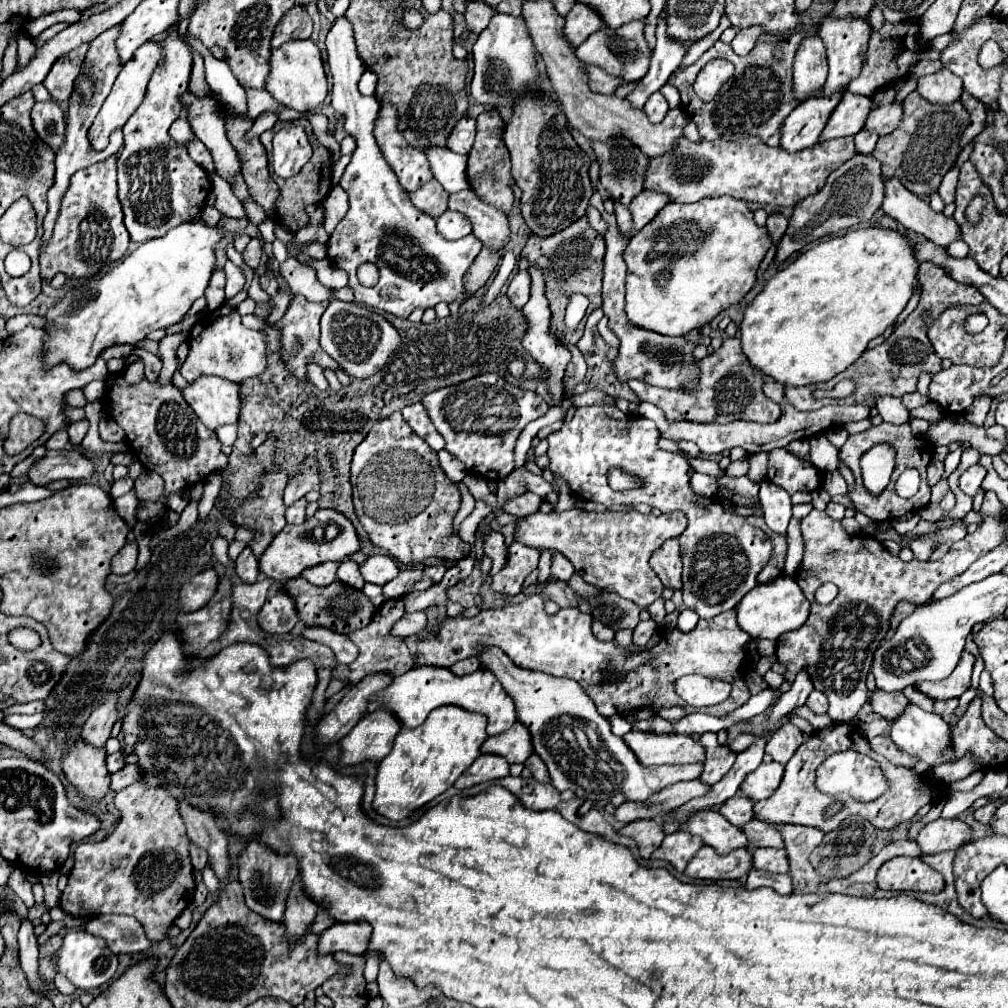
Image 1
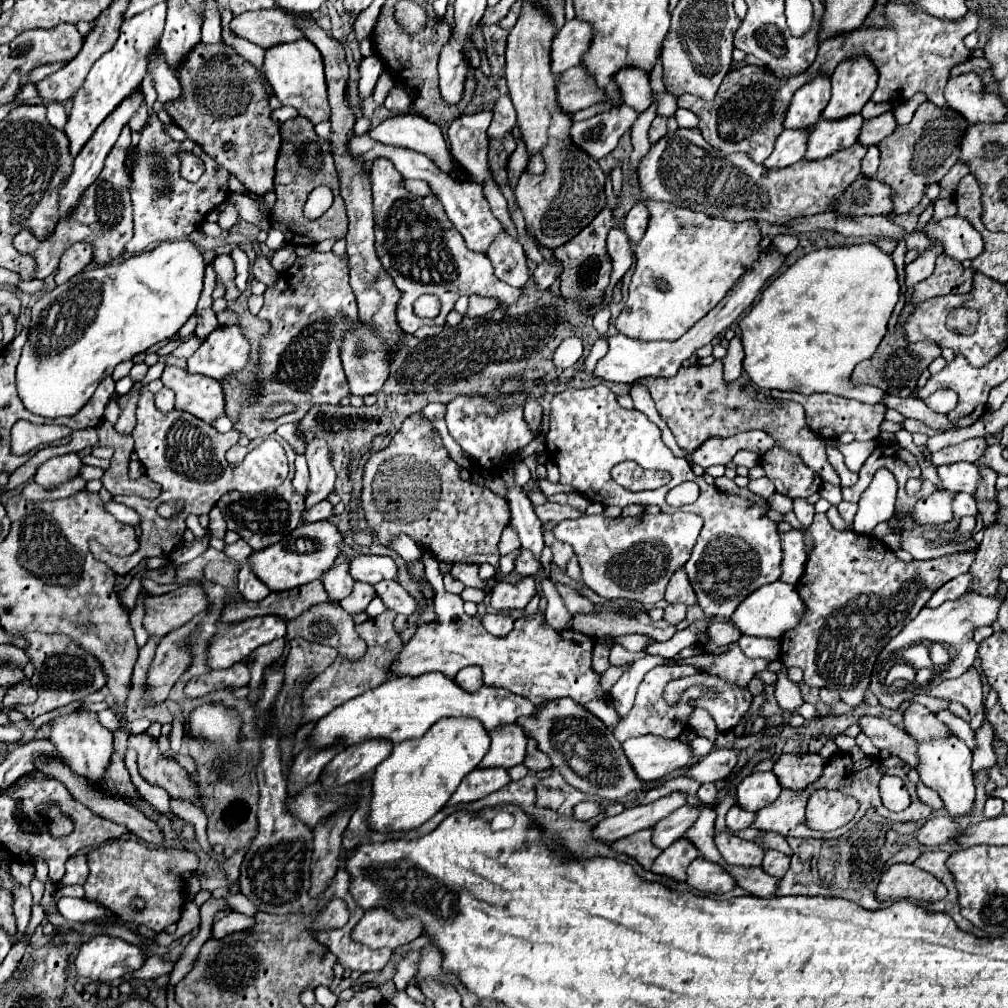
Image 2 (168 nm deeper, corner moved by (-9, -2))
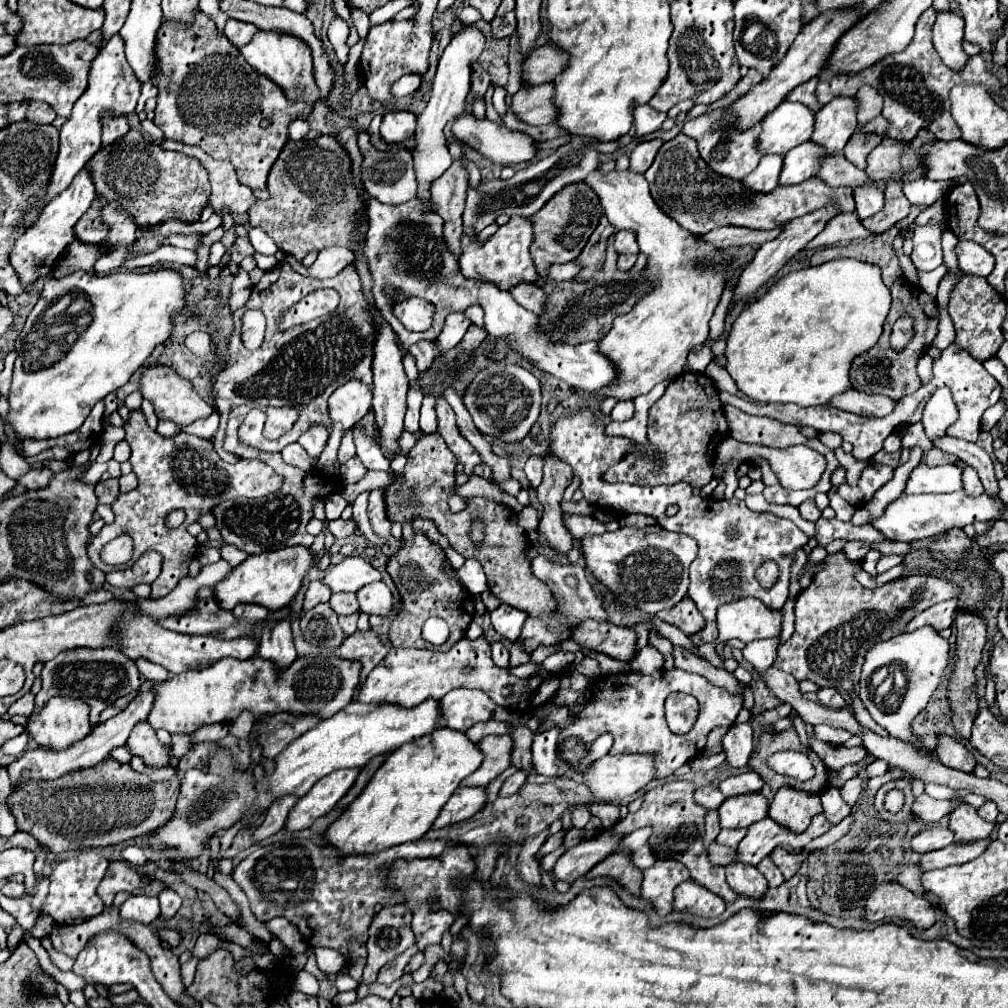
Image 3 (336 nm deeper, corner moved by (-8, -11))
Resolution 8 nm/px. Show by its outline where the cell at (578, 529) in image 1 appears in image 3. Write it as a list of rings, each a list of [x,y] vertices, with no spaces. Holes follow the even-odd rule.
[[[659,525],[645,529],[621,527],[603,535],[589,535],[581,539],[581,553],[585,571],[599,581],[607,591],[615,593],[621,605],[637,607],[653,617],[655,613],[673,607],[687,593],[689,565],[695,559],[697,541],[685,533],[673,533]]]

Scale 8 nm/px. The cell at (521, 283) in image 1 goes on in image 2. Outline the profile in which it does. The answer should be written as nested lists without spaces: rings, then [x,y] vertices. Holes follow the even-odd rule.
[[[544,260],[544,262],[538,264],[538,268],[534,270],[534,280],[536,280],[538,288],[544,290],[544,288],[550,288],[550,286],[552,286],[552,282],[560,276],[560,272],[562,272],[560,260],[554,260],[554,262]]]

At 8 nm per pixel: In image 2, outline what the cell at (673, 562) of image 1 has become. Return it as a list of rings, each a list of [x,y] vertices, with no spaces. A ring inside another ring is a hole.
[[[678,570],[678,572],[672,576],[672,580],[670,580],[668,588],[666,588],[664,600],[670,602],[670,604],[676,604],[676,602],[682,602],[682,604],[686,604],[686,606],[696,604],[694,590],[692,590],[692,586],[690,586],[688,576],[686,576],[684,570]]]

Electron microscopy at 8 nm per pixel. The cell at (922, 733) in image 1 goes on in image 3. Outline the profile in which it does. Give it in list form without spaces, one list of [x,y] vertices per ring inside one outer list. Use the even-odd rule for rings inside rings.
[[[957,803],[957,809],[949,813],[949,829],[955,833],[957,843],[985,839],[993,831],[993,823],[983,821],[977,815],[977,809],[967,803]]]

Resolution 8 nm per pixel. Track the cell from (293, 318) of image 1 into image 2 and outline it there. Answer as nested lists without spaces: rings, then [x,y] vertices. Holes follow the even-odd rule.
[[[312,250],[308,256],[296,258],[288,270],[280,272],[276,284],[266,288],[264,308],[258,312],[258,318],[268,320],[272,328],[268,332],[268,338],[264,336],[258,346],[260,360],[256,384],[260,396],[254,402],[266,410],[278,400],[288,400],[294,402],[298,410],[274,422],[264,422],[256,416],[254,408],[246,406],[240,412],[242,418],[234,422],[236,432],[244,434],[250,440],[268,436],[284,422],[302,420],[316,404],[340,404],[340,400],[348,396],[340,346],[346,332],[350,332],[354,322],[358,322],[354,292],[348,284],[348,272],[350,268],[344,256]]]

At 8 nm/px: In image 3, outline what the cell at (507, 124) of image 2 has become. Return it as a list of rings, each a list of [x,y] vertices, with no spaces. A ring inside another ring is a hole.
[[[495,87],[495,93],[493,93],[493,107],[495,111],[505,117],[507,113],[507,91],[503,87]]]

